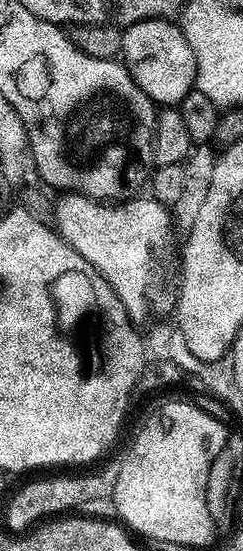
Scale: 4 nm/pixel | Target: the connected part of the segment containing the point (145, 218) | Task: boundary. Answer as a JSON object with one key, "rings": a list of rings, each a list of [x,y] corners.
{"rings":[[[67,194],[62,199],[53,208],[55,231],[70,248],[81,254],[81,258],[85,258],[85,262],[89,262],[95,271],[102,274],[105,282],[109,282],[132,321],[145,319],[151,307],[163,300],[159,279],[171,256],[167,249],[167,239],[173,229],[168,209],[153,198],[128,199],[120,212],[102,208],[99,205],[102,203],[80,194]]]}

